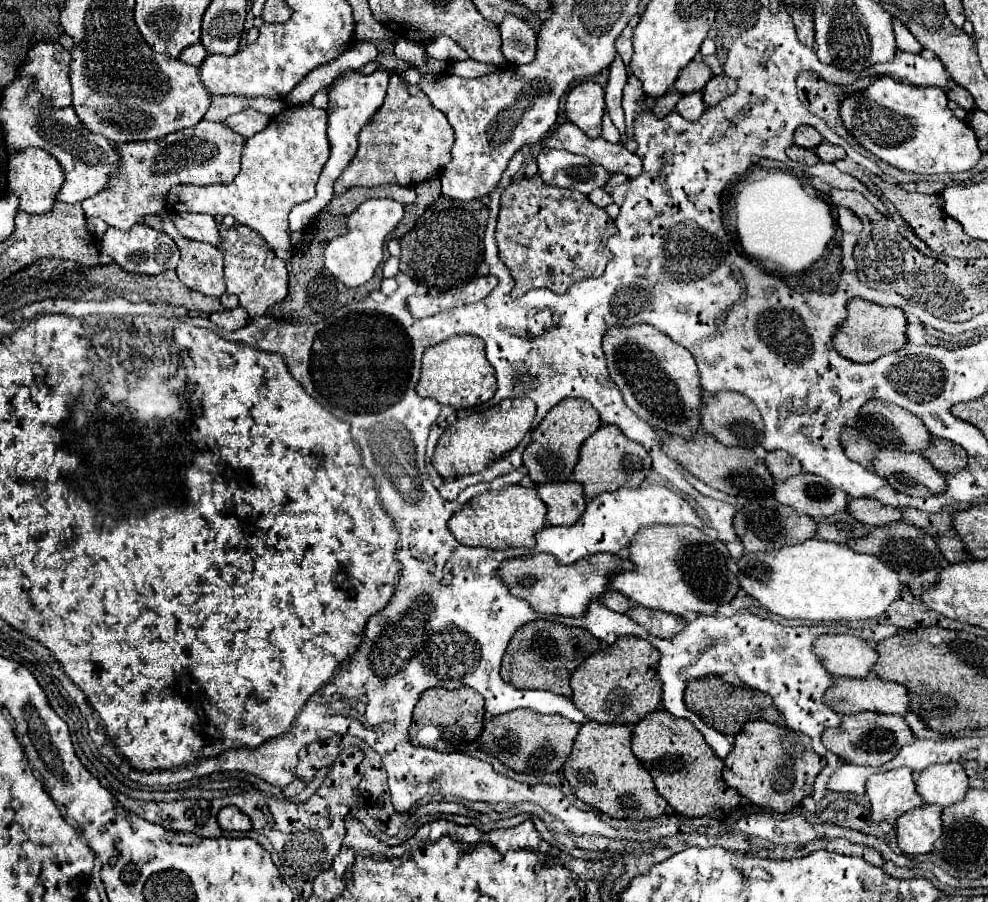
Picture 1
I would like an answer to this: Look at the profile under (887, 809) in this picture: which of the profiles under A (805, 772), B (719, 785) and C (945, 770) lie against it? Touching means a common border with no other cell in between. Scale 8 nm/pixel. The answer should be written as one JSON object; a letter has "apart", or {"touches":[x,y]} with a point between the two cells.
{"A":"apart","B":"apart","C":{"touches":[916,789]}}

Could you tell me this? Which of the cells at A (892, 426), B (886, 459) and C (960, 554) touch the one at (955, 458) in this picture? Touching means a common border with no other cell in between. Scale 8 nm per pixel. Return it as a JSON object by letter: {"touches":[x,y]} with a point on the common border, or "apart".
{"A":{"touches":[927,446]},"B":{"touches":[930,462]},"C":"apart"}

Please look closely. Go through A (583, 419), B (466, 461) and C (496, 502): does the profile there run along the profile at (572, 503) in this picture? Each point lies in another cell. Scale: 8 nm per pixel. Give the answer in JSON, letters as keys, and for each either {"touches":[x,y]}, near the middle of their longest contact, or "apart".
{"A":{"touches":[553,481]},"B":"apart","C":{"touches":[543,503]}}

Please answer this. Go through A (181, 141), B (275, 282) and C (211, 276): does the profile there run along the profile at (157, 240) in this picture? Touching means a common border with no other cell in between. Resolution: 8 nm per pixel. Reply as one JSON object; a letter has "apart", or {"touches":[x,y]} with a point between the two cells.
{"A":{"touches":[122,229]},"B":"apart","C":{"touches":[175,245]}}

